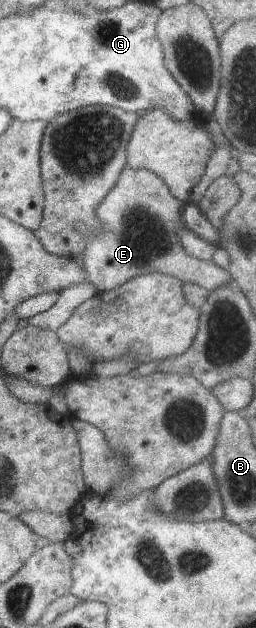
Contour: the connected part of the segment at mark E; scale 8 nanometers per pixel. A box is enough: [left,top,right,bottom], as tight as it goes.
[83,164,233,292]

